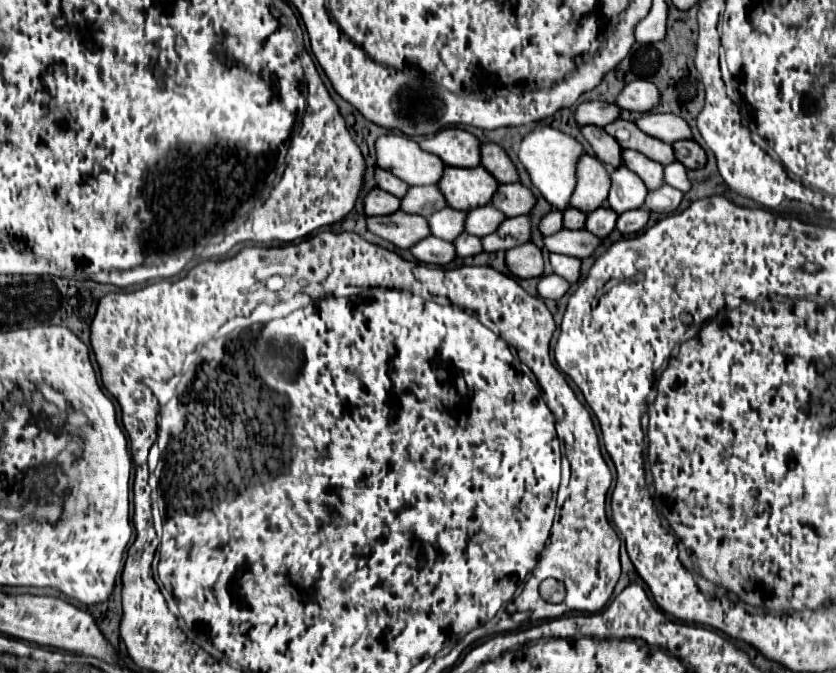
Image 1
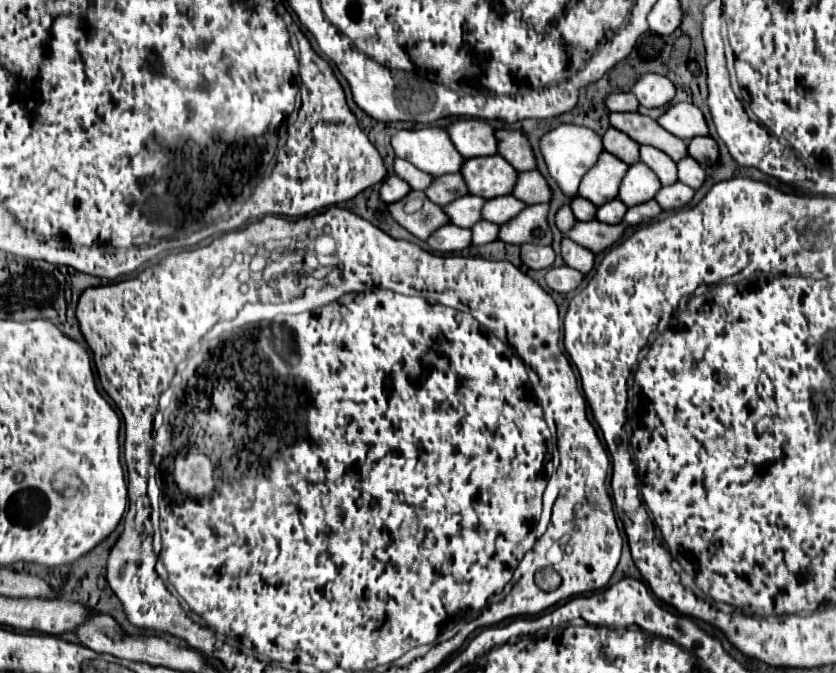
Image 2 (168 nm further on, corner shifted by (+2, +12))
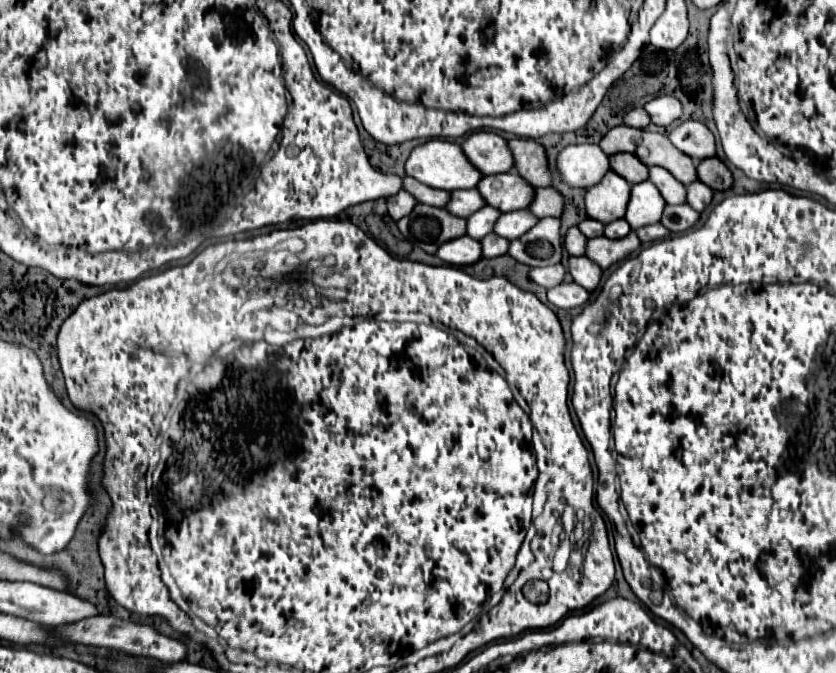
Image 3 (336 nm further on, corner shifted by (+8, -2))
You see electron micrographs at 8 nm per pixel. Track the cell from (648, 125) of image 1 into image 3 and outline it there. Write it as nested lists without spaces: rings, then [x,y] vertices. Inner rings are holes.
[[[685,121],[669,133],[671,143],[683,153],[691,155],[693,161],[715,157],[715,137],[707,125],[699,121]]]

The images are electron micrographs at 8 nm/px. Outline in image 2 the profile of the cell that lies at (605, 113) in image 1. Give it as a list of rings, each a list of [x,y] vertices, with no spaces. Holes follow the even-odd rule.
[[[631,93],[607,95],[603,103],[609,111],[637,111],[637,107],[639,107],[639,101]]]

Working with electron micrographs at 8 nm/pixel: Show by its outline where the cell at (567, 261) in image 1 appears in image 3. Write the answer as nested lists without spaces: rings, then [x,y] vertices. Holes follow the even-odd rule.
[[[571,257],[569,259],[569,273],[573,275],[575,283],[585,287],[587,291],[595,291],[597,285],[601,283],[603,269],[587,257]]]

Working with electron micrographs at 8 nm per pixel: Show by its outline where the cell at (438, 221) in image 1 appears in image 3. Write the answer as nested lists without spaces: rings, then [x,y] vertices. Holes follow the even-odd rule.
[[[483,207],[477,213],[473,213],[467,219],[467,235],[471,235],[473,239],[483,239],[485,235],[489,235],[497,223],[497,219],[501,217],[501,211],[493,209],[493,207]]]

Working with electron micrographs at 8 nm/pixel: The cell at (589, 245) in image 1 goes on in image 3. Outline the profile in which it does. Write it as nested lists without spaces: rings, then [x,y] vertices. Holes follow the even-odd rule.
[[[633,231],[623,239],[607,239],[607,237],[593,237],[587,243],[587,257],[593,259],[601,269],[609,269],[613,263],[623,261],[627,255],[637,251],[641,241]]]

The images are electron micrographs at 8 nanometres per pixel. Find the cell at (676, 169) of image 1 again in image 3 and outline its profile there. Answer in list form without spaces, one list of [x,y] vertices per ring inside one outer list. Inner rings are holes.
[[[695,181],[691,185],[687,185],[687,203],[695,209],[695,211],[703,211],[713,199],[713,189],[707,187],[701,181]]]

